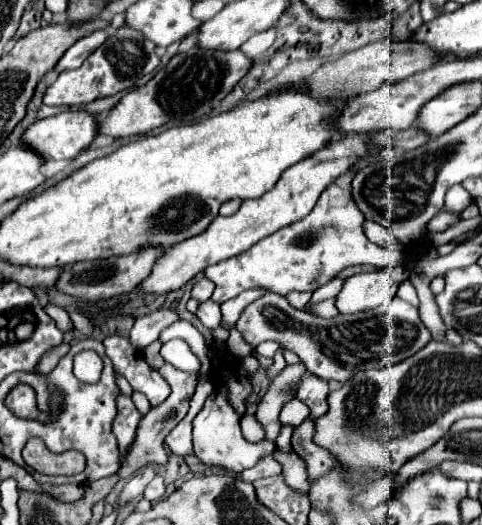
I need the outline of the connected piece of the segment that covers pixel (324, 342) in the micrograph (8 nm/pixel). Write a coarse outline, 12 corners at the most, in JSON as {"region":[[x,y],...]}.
{"region":[[264,294],[236,330],[276,340],[322,380],[388,368],[430,342],[394,296],[318,318]]}

